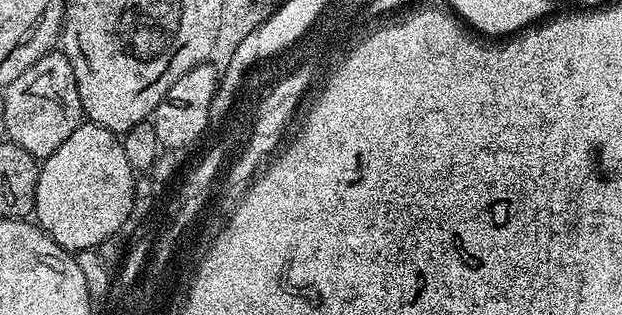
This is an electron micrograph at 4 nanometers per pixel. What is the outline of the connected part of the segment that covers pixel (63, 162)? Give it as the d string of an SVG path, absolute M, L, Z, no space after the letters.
M87 120L83 125L53 152L53 156L42 159L37 180L37 196L35 197L34 221L45 233L45 222L39 222L42 218L51 216L91 216L93 220L71 220L71 222L89 222L83 232L93 232L91 238L95 238L95 228L101 224L101 212L115 224L119 231L127 226L129 218L125 214L132 205L132 194L113 194L115 182L119 176L125 174L127 180L134 180L129 160L125 160L122 141L117 137L116 131L107 130L104 126Z

